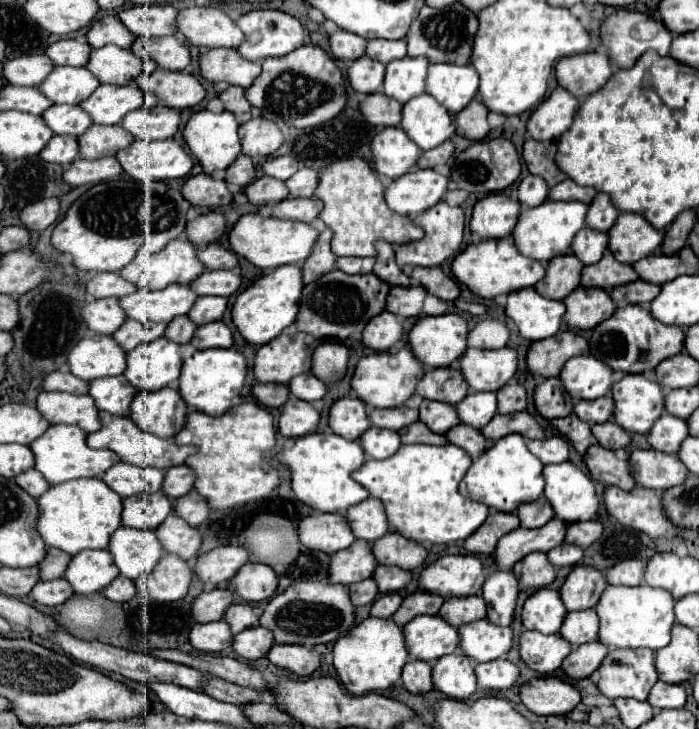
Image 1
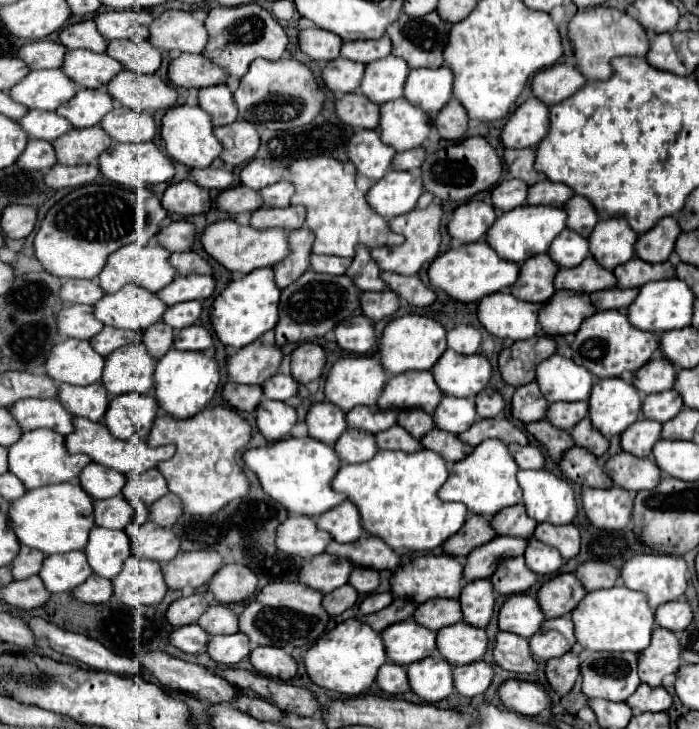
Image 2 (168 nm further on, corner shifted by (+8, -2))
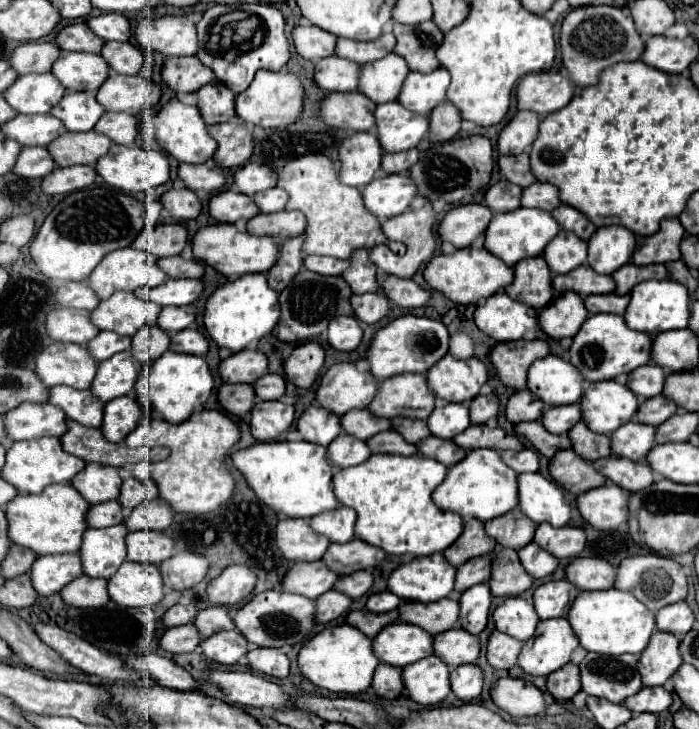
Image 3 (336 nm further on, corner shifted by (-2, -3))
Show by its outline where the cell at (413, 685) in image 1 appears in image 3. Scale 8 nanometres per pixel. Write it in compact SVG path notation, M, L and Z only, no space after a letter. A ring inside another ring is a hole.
M381 663L379 669L375 669L375 677L373 677L373 685L371 687L383 699L399 697L401 691L405 689L401 669L395 669L395 667L387 665L387 663Z

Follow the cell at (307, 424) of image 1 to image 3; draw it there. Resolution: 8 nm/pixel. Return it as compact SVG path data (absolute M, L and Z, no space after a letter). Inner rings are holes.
M257 401L251 411L251 433L259 441L277 441L295 421L293 405L281 401Z

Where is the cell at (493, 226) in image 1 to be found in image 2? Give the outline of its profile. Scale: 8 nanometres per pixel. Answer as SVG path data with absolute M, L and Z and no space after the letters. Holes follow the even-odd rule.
M469 200L457 206L447 222L447 232L451 238L459 240L461 244L483 240L487 228L495 222L497 214L489 202L483 200Z

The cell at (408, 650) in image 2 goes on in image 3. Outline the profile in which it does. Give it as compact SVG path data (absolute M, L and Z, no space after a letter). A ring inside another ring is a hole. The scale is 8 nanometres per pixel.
M395 621L373 639L373 649L381 663L405 667L433 655L433 635L417 625Z

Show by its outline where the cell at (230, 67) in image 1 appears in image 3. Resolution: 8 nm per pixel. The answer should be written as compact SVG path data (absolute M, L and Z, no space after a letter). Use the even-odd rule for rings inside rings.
M167 57L161 77L177 93L199 91L203 85L217 79L197 57Z

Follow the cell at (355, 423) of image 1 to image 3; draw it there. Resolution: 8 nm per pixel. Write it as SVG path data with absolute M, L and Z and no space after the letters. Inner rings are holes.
M311 405L303 411L303 415L297 421L297 429L305 441L313 441L325 447L343 433L341 417L319 405Z

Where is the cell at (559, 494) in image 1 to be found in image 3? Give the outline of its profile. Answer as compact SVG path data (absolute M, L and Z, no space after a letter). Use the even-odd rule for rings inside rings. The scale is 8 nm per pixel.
M523 473L519 475L519 507L535 523L551 523L553 527L565 527L571 519L571 505L565 499L565 491L541 473Z

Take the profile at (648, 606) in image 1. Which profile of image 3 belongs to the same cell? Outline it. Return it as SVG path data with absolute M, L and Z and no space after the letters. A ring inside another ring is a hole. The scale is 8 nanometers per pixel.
M619 589L581 591L579 599L575 599L575 603L571 605L567 619L587 651L597 651L607 655L621 655L621 653L641 655L655 631L655 613L651 613L631 593Z

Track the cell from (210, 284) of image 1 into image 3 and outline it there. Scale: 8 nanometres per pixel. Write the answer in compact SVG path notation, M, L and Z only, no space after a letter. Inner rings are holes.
M167 279L159 287L151 289L137 289L139 297L149 299L161 307L167 305L189 305L197 301L203 293L203 281L201 279Z

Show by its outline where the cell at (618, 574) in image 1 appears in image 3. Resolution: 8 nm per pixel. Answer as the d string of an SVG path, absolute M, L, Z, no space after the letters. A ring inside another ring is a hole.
M577 557L567 567L567 581L581 591L603 591L615 585L615 567L601 557Z

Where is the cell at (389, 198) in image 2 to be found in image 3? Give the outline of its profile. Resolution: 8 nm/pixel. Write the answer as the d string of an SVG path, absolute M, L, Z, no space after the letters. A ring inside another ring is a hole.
M397 173L373 179L363 189L363 203L375 217L385 221L409 211L409 205L415 195L415 181L411 181L407 173Z

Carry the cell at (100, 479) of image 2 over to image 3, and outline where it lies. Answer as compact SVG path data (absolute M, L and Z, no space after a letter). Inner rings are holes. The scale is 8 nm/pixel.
M87 463L87 467L71 479L71 485L89 503L103 503L119 497L119 485L123 483L119 469L101 463Z

